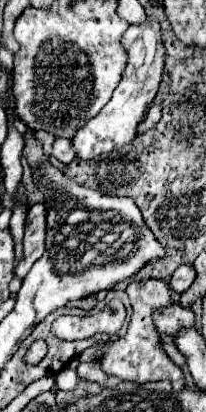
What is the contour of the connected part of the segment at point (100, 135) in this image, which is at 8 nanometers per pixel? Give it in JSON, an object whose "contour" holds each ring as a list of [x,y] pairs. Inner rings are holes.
{"contour":[[[146,17],[142,23],[130,25],[122,37],[122,43],[128,51],[128,65],[122,73],[118,87],[114,89],[112,99],[104,105],[104,109],[90,119],[72,139],[74,151],[80,159],[94,159],[102,153],[110,153],[130,143],[136,137],[136,127],[144,119],[146,109],[152,105],[158,85],[162,81],[162,69],[166,61],[166,47],[162,43],[160,21],[154,17]]]}

